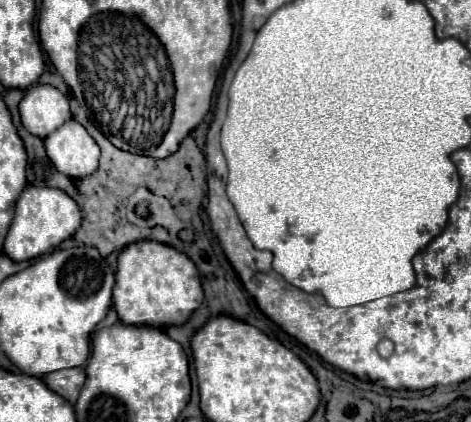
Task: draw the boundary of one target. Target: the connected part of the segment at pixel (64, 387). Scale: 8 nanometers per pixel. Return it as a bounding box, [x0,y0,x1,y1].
[43,367,85,405]

